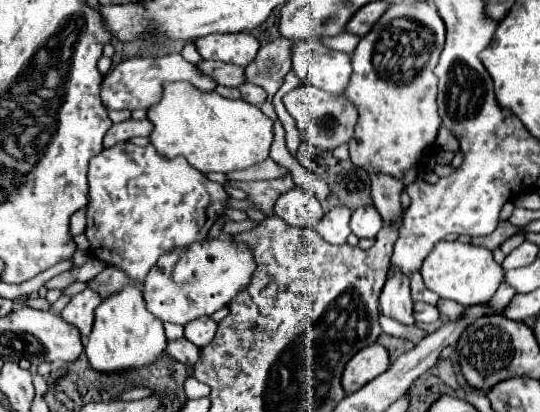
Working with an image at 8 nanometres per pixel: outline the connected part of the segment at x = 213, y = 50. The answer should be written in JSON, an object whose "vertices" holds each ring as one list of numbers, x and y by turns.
{"vertices":[[210,34,196,40,198,52,204,60,220,60,236,66,248,66,260,48,260,42,248,34]]}

